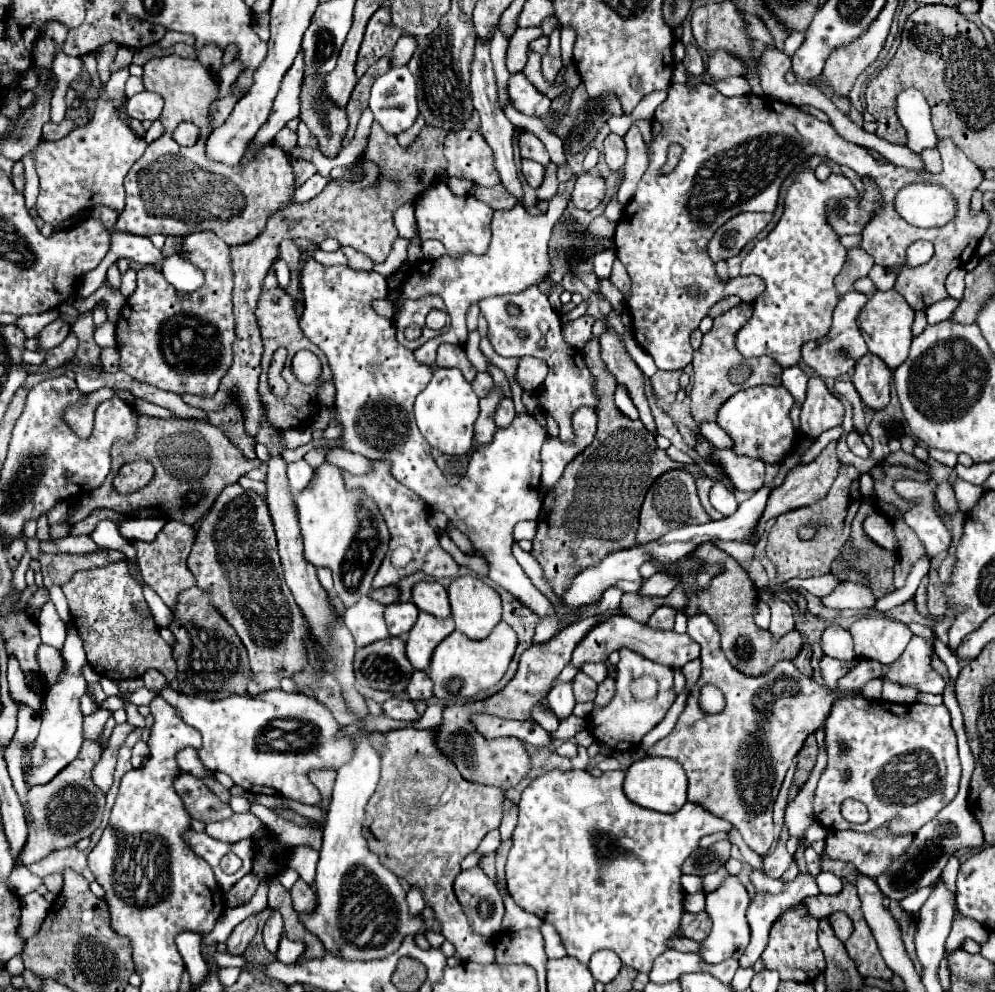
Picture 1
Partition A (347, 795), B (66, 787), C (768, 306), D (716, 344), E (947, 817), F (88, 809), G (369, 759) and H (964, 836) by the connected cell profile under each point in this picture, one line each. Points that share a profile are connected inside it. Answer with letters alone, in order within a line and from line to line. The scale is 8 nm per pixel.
A G
B F
C
D
E H

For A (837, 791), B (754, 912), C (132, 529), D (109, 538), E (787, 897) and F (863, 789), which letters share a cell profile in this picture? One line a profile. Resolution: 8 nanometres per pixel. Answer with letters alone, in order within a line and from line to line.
A F
B E
C
D

